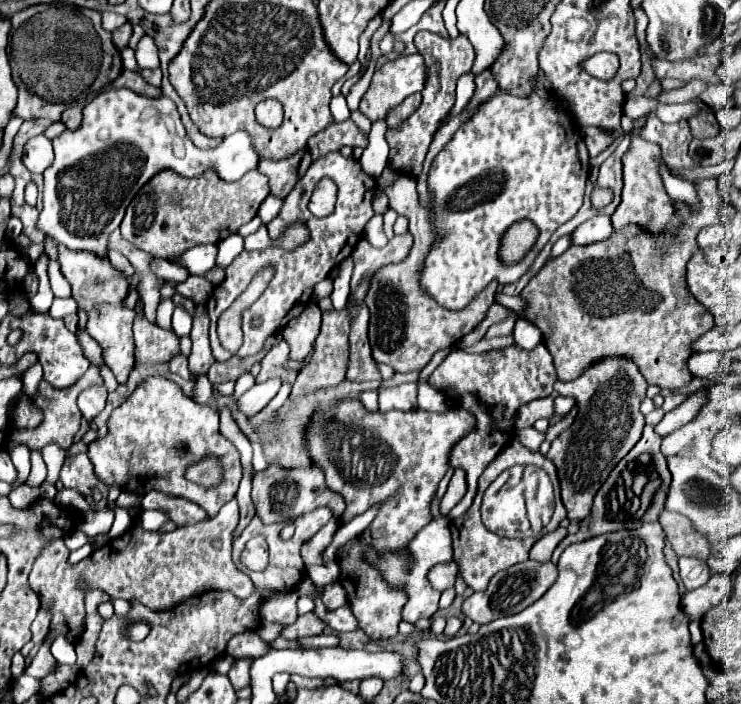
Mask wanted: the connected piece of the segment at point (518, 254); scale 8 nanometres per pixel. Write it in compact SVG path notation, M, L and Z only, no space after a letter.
M528 220L516 222L508 228L501 240L500 260L507 266L516 264L516 260L520 260L532 248L530 244L534 244L534 240L536 240L536 226Z

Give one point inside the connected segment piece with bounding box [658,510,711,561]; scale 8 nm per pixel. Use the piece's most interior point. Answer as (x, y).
(684, 540)

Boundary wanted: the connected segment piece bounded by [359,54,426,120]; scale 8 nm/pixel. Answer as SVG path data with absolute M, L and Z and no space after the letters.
M420 54L414 56L400 56L394 62L388 62L386 68L376 70L376 74L372 76L369 89L363 96L359 110L369 120L384 120L388 110L396 108L398 104L404 102L404 98L408 98L410 94L422 92L424 90L424 82L426 82L426 64L424 58Z

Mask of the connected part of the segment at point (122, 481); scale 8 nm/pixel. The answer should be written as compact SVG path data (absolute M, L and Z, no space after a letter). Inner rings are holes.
M148 376L144 382L140 382L136 386L136 390L132 392L132 396L118 406L110 418L108 418L108 434L102 440L96 440L94 444L88 446L88 456L94 464L94 474L100 482L104 482L108 488L110 486L118 486L120 490L126 492L134 492L138 496L144 496L150 488L152 490L160 490L162 494L176 494L182 498L188 498L190 502L196 502L200 508L206 510L208 516L216 516L218 510L234 498L238 484L242 480L242 466L240 466L240 454L236 450L236 446L232 442L228 442L222 434L220 434L220 418L216 414L218 410L214 410L212 406L204 406L194 402L190 396L186 396L180 386L176 386L176 382L164 378L164 376ZM220 454L220 462L222 462L222 480L218 486L212 488L202 488L194 482L188 482L184 478L188 466L196 464L202 458Z

